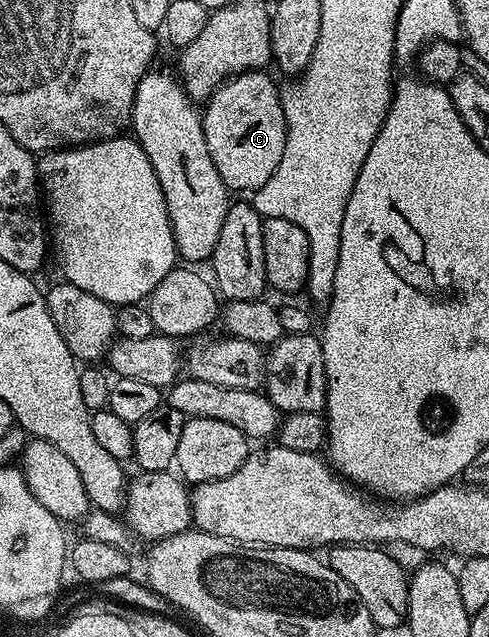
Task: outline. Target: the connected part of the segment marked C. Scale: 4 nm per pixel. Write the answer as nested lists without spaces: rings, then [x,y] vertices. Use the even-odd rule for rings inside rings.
[[[249,70],[247,74],[236,74],[218,87],[216,93],[205,103],[201,116],[204,140],[208,144],[208,156],[212,156],[212,164],[216,164],[216,172],[220,172],[220,180],[224,180],[227,191],[253,192],[268,184],[268,176],[276,172],[280,156],[284,156],[286,143],[286,117],[282,107],[280,86],[277,86],[262,70]]]

